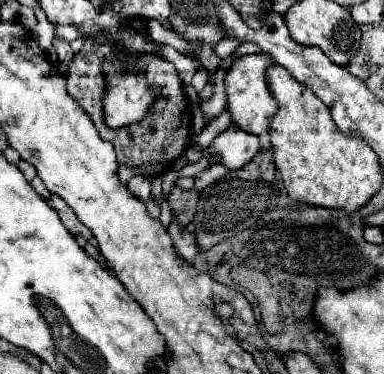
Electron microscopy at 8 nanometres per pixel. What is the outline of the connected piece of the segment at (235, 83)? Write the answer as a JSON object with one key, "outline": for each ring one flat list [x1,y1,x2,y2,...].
{"outline":[[264,52,260,54,248,54,248,56,240,56,238,60,234,60,234,64,230,66,224,82,226,82,226,94,228,94,228,108,232,112,232,122,236,126,240,126,246,132,252,134,262,134,270,128,270,120,278,110,278,102,268,86,268,66,272,64,272,58]]}

